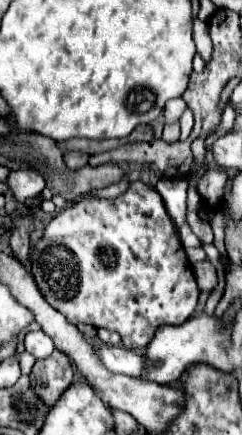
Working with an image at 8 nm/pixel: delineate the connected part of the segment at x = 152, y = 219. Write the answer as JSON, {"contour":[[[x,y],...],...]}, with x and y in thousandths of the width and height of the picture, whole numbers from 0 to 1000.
{"contour":[[[545,418],[537,432],[496,446],[488,455],[471,460],[430,460],[430,455],[347,455],[298,474],[281,474],[273,483],[256,483],[182,529],[182,543],[165,547],[165,556],[132,570],[132,634],[174,671],[174,680],[190,685],[190,694],[231,708],[248,722],[273,726],[273,736],[306,749],[322,745],[372,745],[388,754],[438,754],[438,759],[463,759],[463,763],[488,763],[504,772],[504,791],[537,805],[587,805],[620,791],[620,782],[636,777],[645,759],[661,749],[694,749],[694,745],[752,745],[769,740],[793,717],[810,713],[810,699],[818,699],[818,653],[810,653],[810,639],[802,639],[802,621],[793,621],[793,607],[777,602],[769,593],[769,579],[744,561],[744,547],[736,547],[736,533],[719,529],[719,515],[678,478],[678,460],[653,451],[653,441],[587,418]]]}

